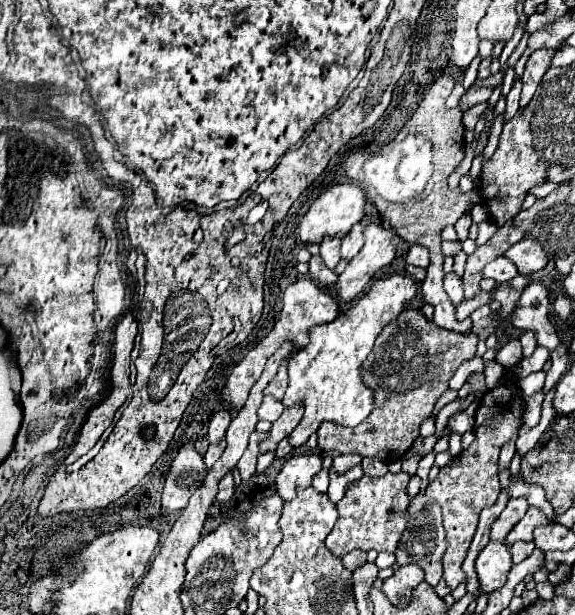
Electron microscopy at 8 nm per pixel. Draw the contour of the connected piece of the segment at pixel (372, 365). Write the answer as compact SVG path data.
M404 309L402 315L384 327L374 349L362 363L364 383L374 389L374 411L356 427L344 427L332 421L322 423L318 429L318 447L336 455L358 453L380 461L404 457L420 435L422 421L430 417L434 403L448 389L448 381L458 365L476 355L478 341L480 337L474 331L470 335L458 335L428 321L420 309Z

